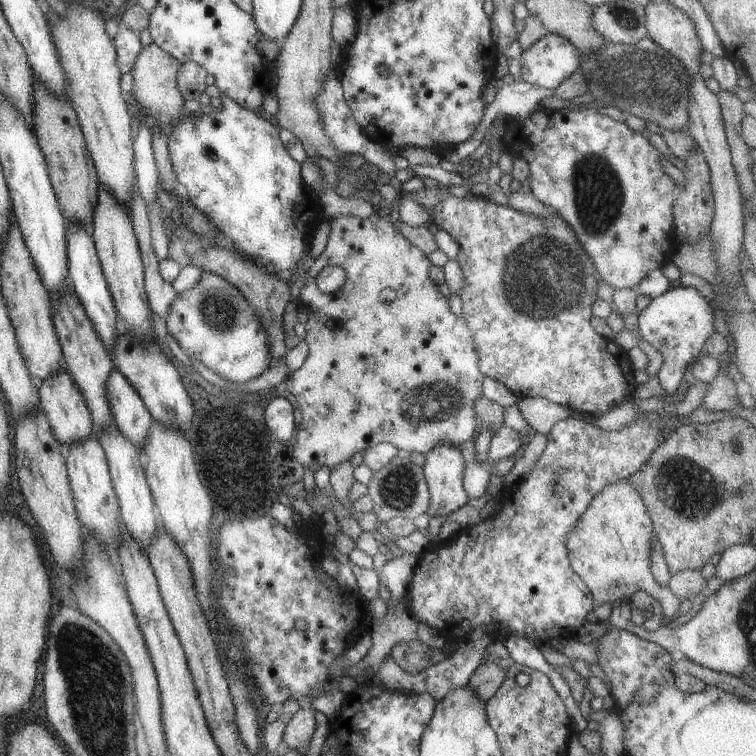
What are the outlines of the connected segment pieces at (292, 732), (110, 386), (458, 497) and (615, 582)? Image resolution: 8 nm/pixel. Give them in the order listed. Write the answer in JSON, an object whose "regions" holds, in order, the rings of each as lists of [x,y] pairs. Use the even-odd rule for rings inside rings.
{"regions":[[[[300,708],[284,728],[283,740],[292,751],[300,751],[309,744],[316,730],[315,711]]],[[[116,368],[108,373],[105,391],[113,422],[142,452],[149,428],[154,424],[150,411],[130,381]]],[[[437,444],[425,454],[423,465],[429,488],[427,513],[444,518],[470,500],[463,487],[465,460],[461,448],[453,444]]],[[[626,478],[609,484],[602,492],[599,492],[582,513],[579,521],[567,536],[567,553],[572,570],[582,578],[586,586],[591,590],[596,606],[603,602],[612,604],[616,600],[630,600],[630,596],[638,590],[645,590],[652,595],[662,606],[665,620],[670,622],[680,618],[680,600],[668,586],[658,584],[651,571],[651,534],[653,533],[653,522],[648,514],[642,497],[638,491],[630,486]]]]}

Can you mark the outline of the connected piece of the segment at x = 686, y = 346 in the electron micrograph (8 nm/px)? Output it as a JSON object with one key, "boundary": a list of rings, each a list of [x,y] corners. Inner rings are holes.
{"boundary":[[[681,284],[655,296],[650,304],[639,312],[638,318],[639,334],[663,356],[663,364],[657,376],[662,388],[667,392],[667,400],[671,400],[672,394],[678,392],[688,364],[704,353],[708,337],[716,332],[714,307],[698,290]]]}

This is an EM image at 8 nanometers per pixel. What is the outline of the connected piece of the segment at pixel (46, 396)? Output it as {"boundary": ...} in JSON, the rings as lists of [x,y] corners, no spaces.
{"boundary":[[[66,367],[60,369],[50,376],[47,376],[38,385],[39,408],[48,417],[51,429],[56,440],[59,440],[67,448],[76,441],[83,441],[93,432],[93,418],[89,411],[87,402],[77,384],[74,384],[72,377],[67,373]]]}

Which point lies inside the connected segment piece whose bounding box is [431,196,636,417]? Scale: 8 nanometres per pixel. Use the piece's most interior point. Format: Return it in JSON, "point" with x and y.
{"point":[529,284]}

